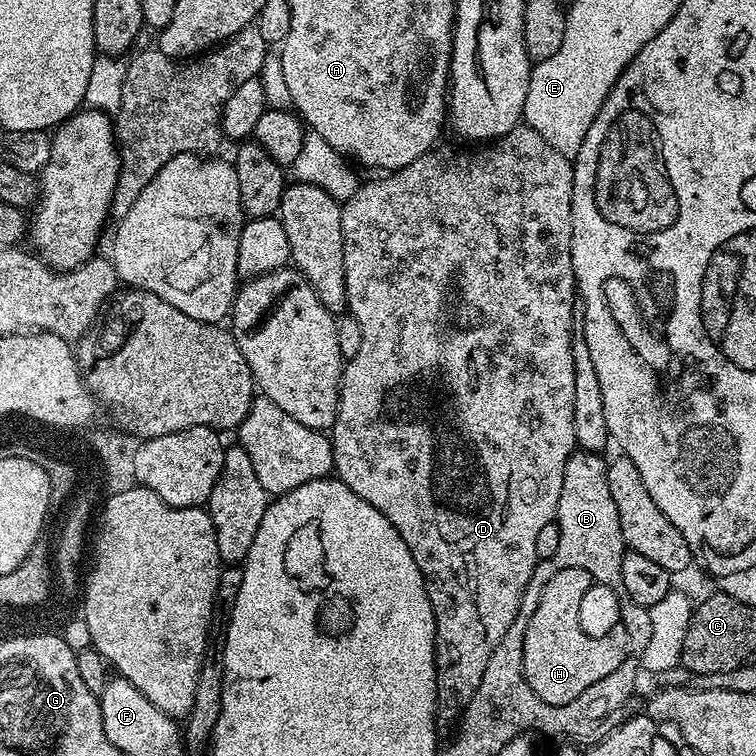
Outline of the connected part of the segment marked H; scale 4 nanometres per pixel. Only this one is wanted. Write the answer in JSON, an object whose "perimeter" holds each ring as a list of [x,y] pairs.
{"perimeter":[[[567,567],[552,575],[546,585],[540,588],[537,604],[531,609],[531,616],[523,627],[523,672],[534,694],[548,705],[568,705],[583,690],[589,689],[595,682],[612,674],[629,655],[628,635],[623,626],[616,627],[600,637],[584,634],[578,624],[580,598],[594,583],[592,573],[581,567]]]}

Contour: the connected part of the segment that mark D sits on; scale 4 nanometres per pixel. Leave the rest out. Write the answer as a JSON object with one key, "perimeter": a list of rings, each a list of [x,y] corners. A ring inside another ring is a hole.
{"perimeter":[[[517,126],[511,128],[504,136],[500,136],[494,141],[485,143],[483,146],[472,146],[469,152],[459,152],[456,148],[437,147],[435,150],[422,154],[410,166],[397,168],[394,172],[381,175],[381,180],[372,180],[361,183],[359,188],[354,190],[350,199],[343,201],[342,218],[342,238],[345,242],[345,294],[347,296],[347,311],[362,326],[362,347],[358,354],[347,361],[343,372],[340,374],[340,405],[336,411],[336,421],[330,429],[330,439],[332,442],[332,467],[335,475],[358,498],[370,502],[374,510],[378,510],[402,534],[402,542],[410,550],[418,570],[424,576],[424,585],[430,598],[430,606],[434,610],[434,622],[436,623],[436,727],[444,730],[451,729],[453,725],[463,716],[466,706],[470,706],[470,698],[474,698],[474,690],[478,690],[482,682],[482,673],[486,671],[486,666],[490,662],[490,654],[494,654],[494,646],[502,642],[502,638],[507,632],[513,631],[516,615],[524,604],[524,591],[530,582],[537,566],[536,546],[538,534],[542,531],[542,526],[553,523],[558,510],[558,498],[562,494],[562,474],[564,467],[573,452],[577,451],[578,445],[574,438],[574,354],[572,353],[572,307],[578,298],[576,286],[576,275],[572,265],[572,165],[573,161],[567,156],[558,154],[538,130],[527,126]]]}

